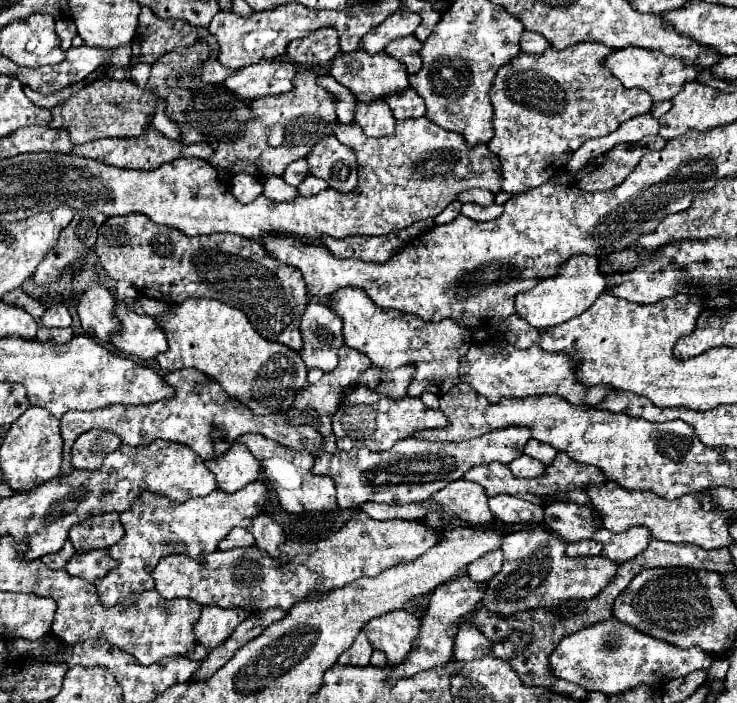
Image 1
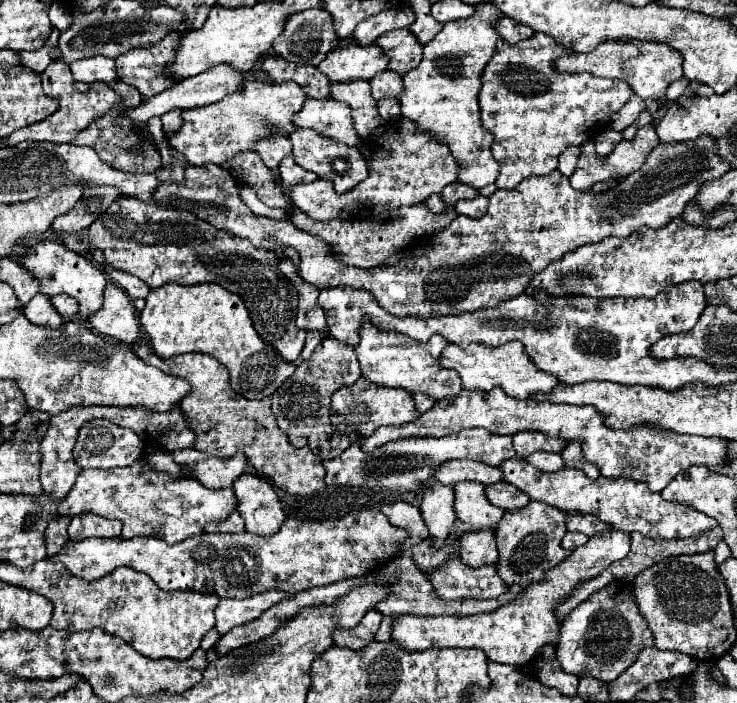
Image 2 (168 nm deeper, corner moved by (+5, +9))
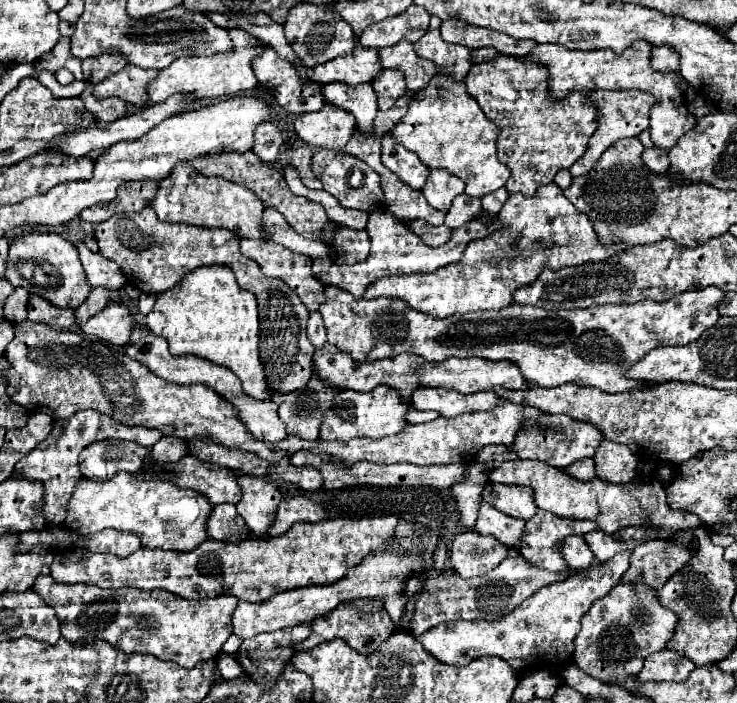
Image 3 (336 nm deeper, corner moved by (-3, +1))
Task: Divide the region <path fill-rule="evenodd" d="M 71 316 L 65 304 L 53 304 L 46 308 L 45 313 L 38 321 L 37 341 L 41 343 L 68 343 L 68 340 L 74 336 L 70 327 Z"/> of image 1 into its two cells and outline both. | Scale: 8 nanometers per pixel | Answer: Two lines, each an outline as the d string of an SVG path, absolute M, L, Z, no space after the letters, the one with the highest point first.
M53 304L46 308L45 313L39 322L46 327L69 327L72 324L72 317L68 307L65 304Z
M38 321L38 330L36 332L37 341L41 343L68 343L73 338L73 330L69 327L46 327Z

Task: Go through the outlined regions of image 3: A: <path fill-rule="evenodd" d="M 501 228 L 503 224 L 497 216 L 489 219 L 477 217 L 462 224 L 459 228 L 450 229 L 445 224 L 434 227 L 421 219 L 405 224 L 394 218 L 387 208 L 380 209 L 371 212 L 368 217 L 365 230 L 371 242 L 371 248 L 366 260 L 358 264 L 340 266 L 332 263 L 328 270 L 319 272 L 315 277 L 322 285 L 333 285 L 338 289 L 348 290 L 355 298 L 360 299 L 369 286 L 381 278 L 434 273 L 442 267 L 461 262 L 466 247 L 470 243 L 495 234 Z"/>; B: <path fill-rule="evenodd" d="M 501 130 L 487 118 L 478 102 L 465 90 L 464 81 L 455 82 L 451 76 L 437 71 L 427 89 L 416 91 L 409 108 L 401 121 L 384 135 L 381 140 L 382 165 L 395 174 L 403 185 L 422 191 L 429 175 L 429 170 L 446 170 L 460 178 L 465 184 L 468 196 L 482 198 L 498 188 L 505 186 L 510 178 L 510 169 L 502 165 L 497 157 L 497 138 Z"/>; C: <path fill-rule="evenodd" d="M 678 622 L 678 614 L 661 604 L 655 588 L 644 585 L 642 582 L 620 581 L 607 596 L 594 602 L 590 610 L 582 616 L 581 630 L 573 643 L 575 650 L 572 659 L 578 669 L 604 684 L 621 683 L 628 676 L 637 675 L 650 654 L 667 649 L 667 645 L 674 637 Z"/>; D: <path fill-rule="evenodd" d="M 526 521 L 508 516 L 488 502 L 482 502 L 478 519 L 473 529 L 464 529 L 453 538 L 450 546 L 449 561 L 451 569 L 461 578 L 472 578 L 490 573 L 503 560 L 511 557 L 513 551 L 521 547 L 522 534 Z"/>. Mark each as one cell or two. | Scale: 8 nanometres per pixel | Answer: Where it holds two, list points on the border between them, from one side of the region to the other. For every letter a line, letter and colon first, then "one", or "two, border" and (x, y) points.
A: two, border (408, 224), (426, 244), (432, 246), (439, 245), (445, 241), (449, 237), (451, 229)
B: two, border (387, 135), (397, 144), (412, 152), (429, 169)
C: one
D: two, border (473, 529), (483, 534), (492, 535), (512, 551)

